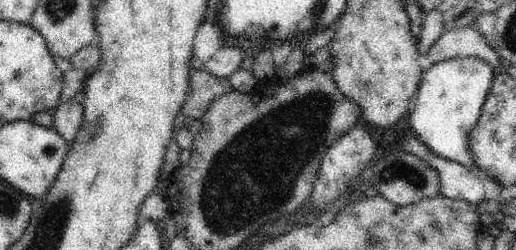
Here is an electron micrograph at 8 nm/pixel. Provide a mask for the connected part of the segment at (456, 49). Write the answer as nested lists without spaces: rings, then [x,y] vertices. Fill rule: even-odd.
[[[468,25],[463,28],[445,31],[425,53],[424,65],[434,65],[450,58],[476,56],[491,63],[497,69],[500,61],[497,53],[485,44],[483,34]]]

